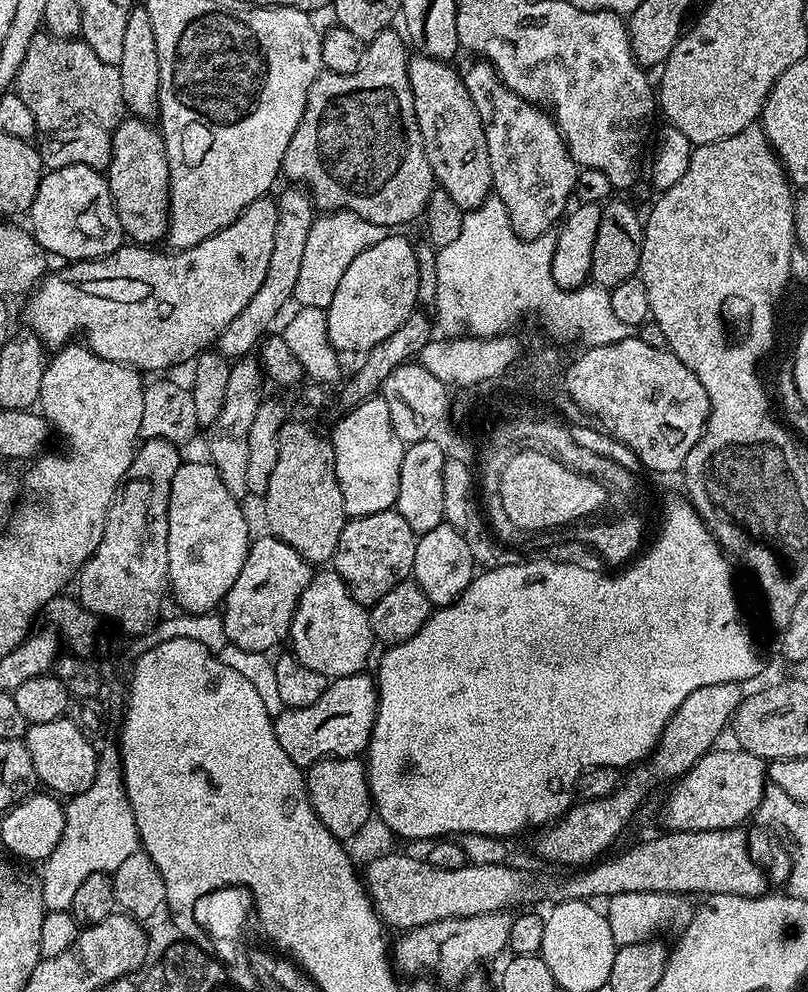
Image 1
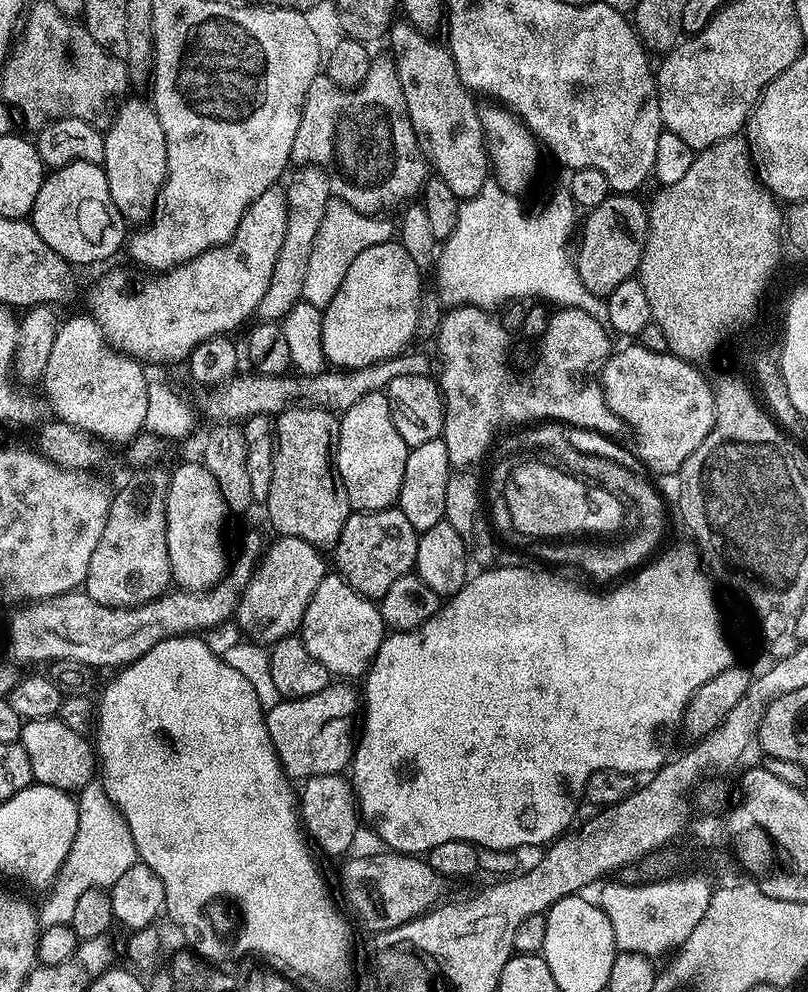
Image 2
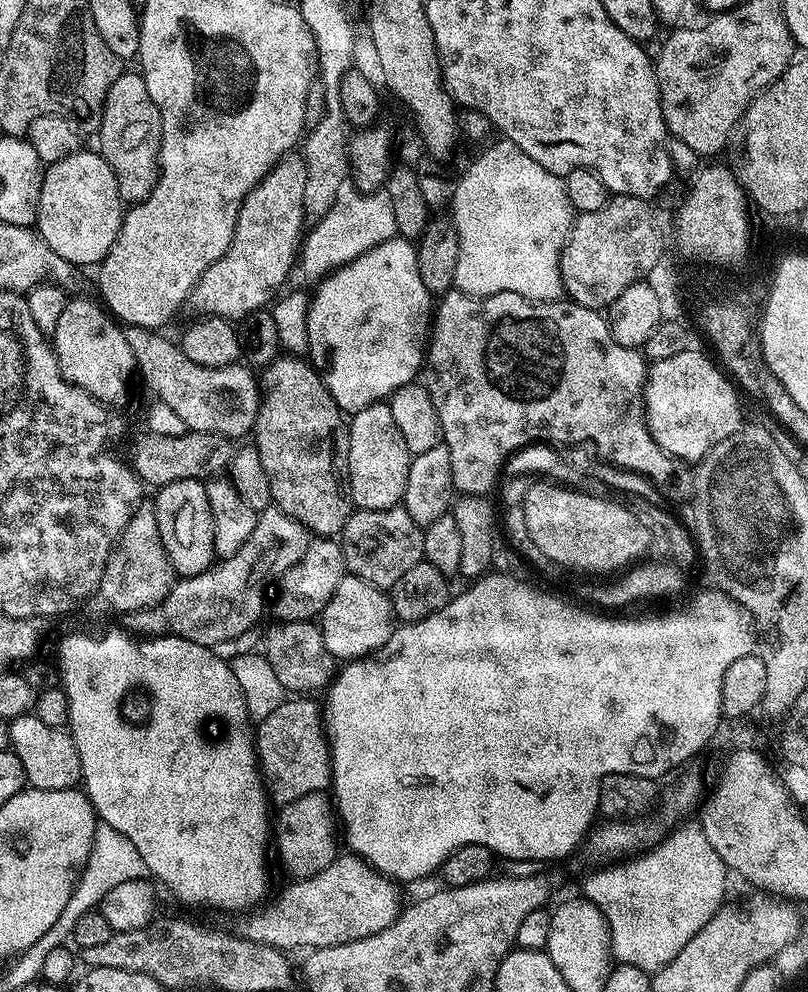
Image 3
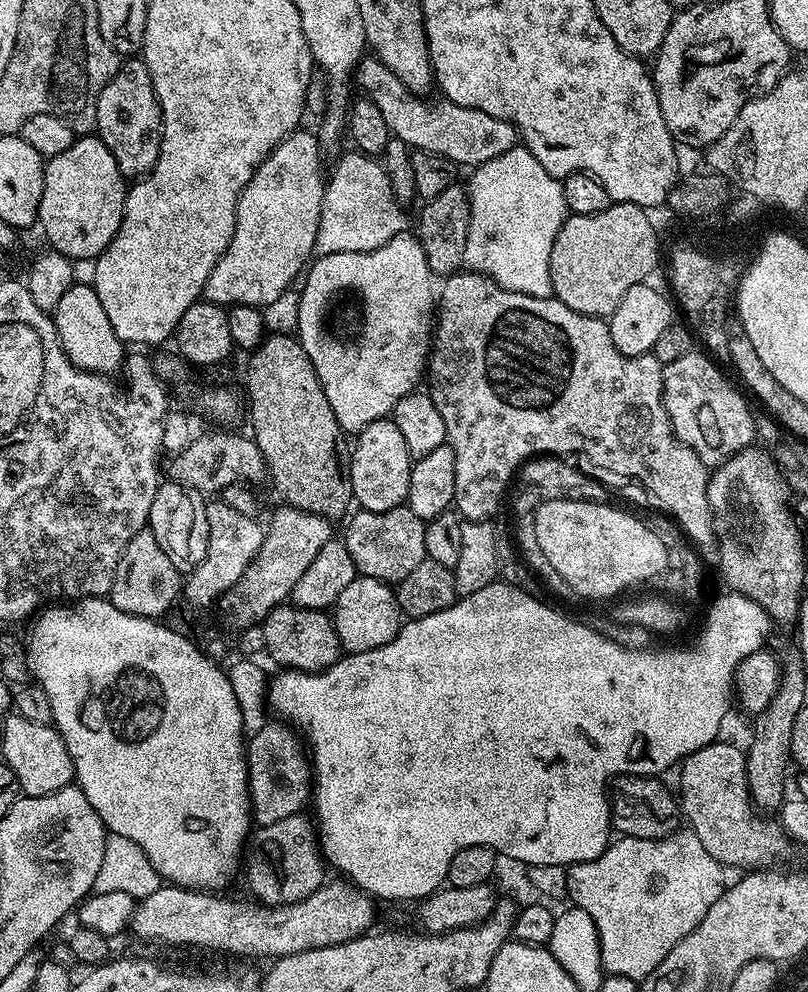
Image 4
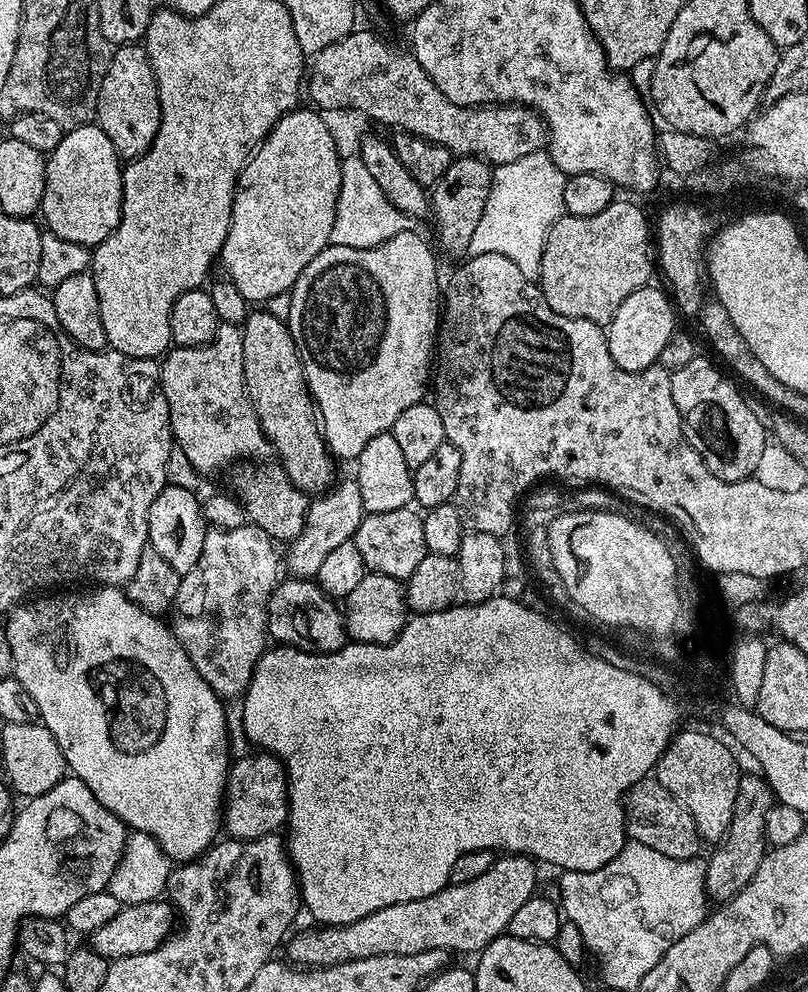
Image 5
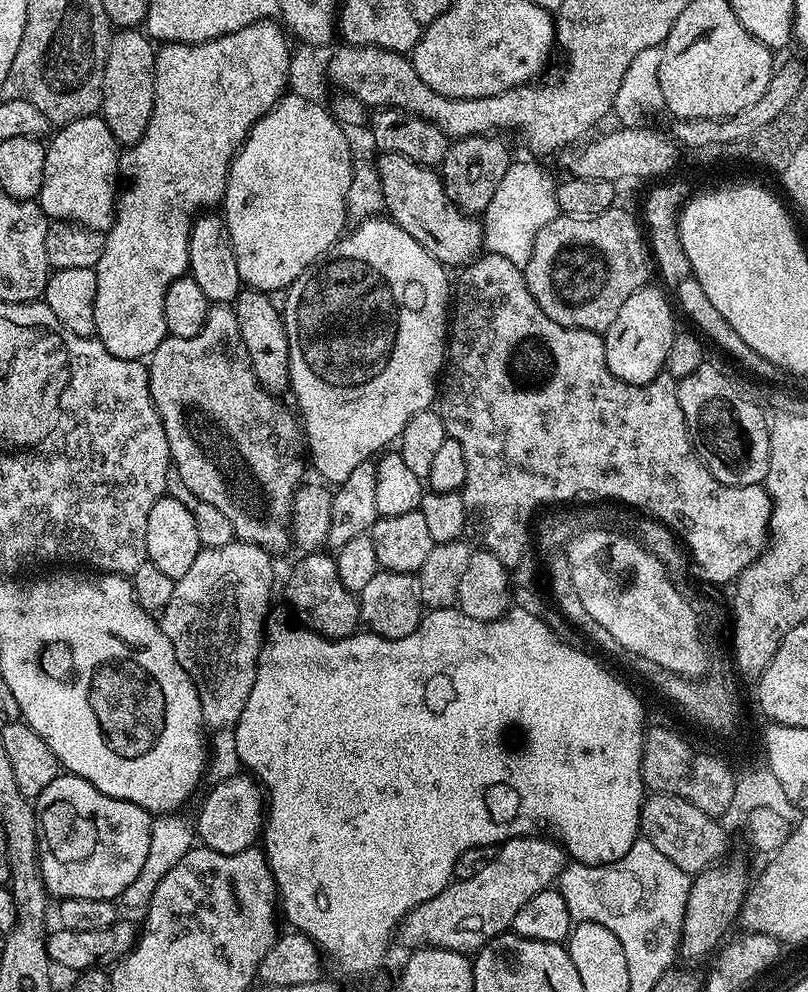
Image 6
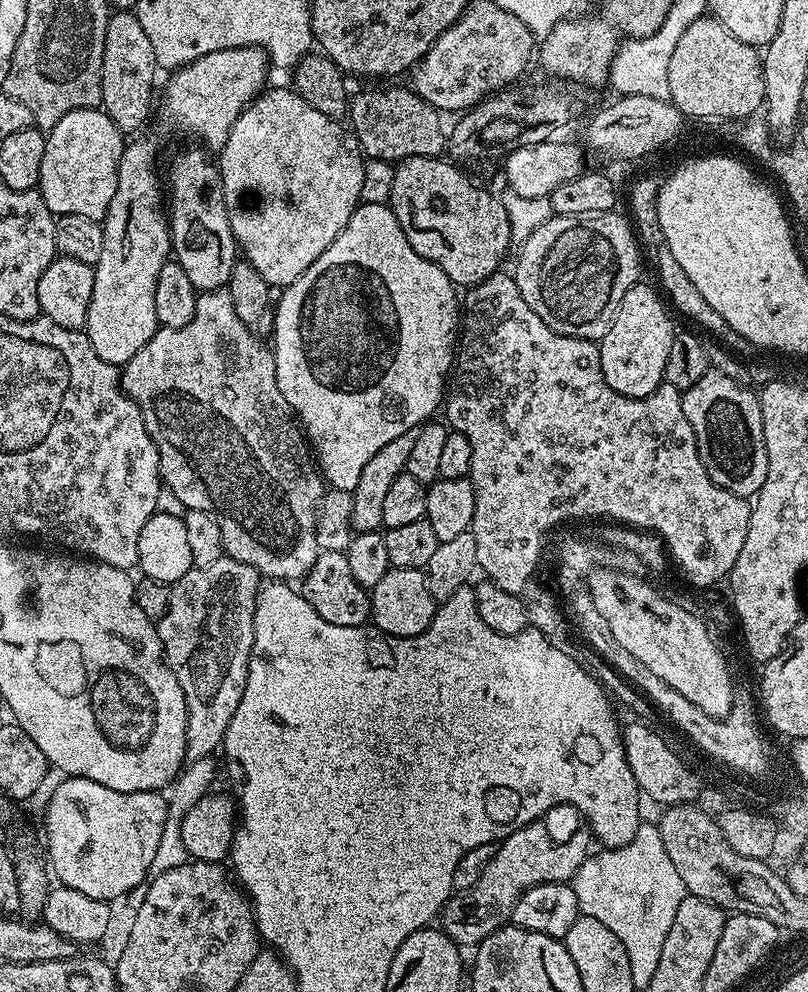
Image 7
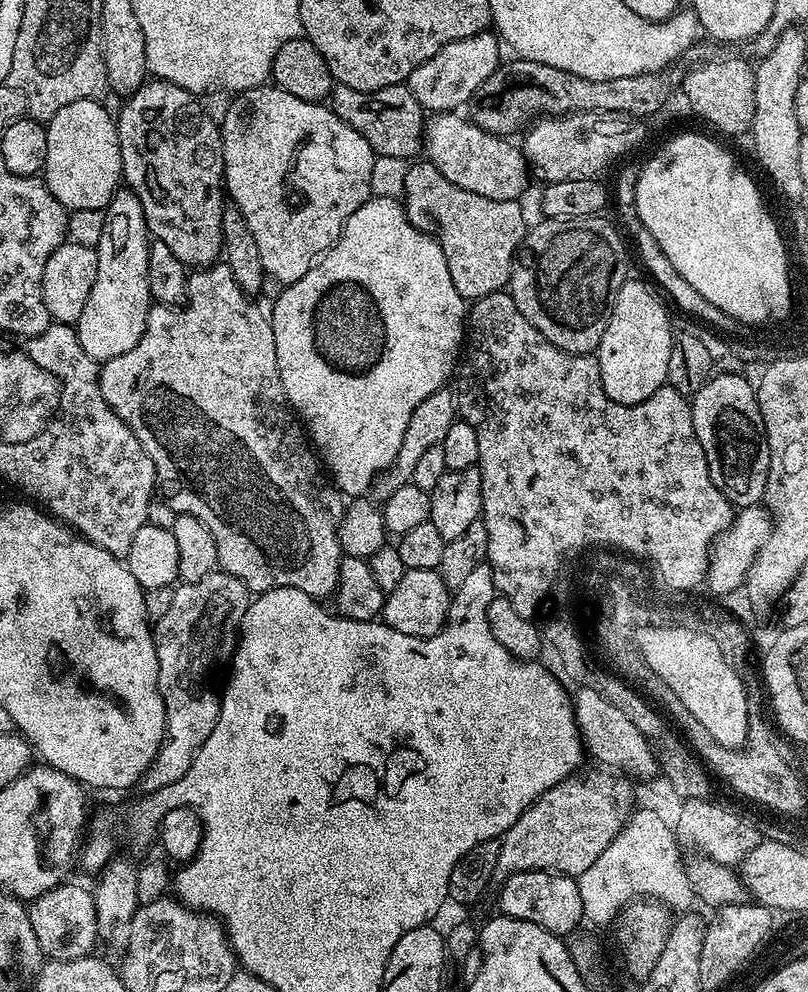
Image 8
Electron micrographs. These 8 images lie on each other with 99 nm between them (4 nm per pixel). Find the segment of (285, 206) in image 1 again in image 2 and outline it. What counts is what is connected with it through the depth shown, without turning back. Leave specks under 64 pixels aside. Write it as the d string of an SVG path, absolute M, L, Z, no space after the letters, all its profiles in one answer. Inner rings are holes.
M305 164L295 170L296 173L293 171L287 177L288 184L286 180L288 194L286 238L282 238L282 250L278 250L278 258L274 262L274 274L270 274L270 286L266 294L262 294L262 302L258 302L256 307L256 316L260 320L283 321L292 307L304 298L302 286L310 263L310 250L314 247L314 237L318 235L318 226L322 226L326 206L334 198L332 180L319 165Z

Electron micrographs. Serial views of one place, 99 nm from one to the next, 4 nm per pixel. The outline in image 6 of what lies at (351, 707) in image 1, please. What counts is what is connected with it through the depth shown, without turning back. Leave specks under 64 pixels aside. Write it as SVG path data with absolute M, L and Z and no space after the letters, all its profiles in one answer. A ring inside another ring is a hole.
M241 774L215 781L211 787L200 804L200 813L194 819L194 832L199 843L210 850L218 850L218 854L238 854L253 847L261 839L266 819L266 796L261 785L251 775Z

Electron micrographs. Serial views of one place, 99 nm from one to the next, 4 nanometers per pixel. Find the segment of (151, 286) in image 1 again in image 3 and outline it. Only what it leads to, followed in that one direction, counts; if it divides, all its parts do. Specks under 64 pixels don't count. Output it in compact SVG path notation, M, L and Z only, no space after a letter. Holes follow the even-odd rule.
M289 154L276 163L266 178L262 178L256 189L240 203L234 238L226 254L204 271L202 278L198 278L192 287L190 296L193 301L196 299L196 308L200 311L197 313L201 317L220 316L223 320L239 322L251 312L261 311L285 287L283 284L287 282L292 268L294 272L302 233L306 228L305 198L303 155Z

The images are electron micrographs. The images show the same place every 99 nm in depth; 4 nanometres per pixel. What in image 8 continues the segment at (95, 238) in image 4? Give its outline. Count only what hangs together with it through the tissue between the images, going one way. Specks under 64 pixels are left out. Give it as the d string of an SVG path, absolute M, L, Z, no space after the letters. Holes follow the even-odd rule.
M98 100L70 102L70 106L62 106L54 118L47 121L46 127L46 162L42 179L45 186L62 202L62 206L73 212L78 210L104 210L111 202L112 196L122 184L122 154L120 139L113 113L104 109L105 105Z

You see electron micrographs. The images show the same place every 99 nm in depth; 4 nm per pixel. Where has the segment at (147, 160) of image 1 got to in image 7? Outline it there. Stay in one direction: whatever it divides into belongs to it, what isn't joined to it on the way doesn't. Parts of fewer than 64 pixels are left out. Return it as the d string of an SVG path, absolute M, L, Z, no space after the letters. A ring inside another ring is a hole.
M113 11L108 18L106 42L102 50L102 110L112 119L114 126L118 126L120 133L139 133L136 131L147 122L152 112L152 87L156 84L156 72L158 65L154 58L154 46L150 46L150 38L146 30L142 30L142 22L138 22L135 11Z

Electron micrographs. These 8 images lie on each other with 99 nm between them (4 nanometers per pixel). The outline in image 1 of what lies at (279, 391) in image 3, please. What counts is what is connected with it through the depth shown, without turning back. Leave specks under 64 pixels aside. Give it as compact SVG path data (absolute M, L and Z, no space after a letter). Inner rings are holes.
M289 419L280 431L280 449L278 463L274 466L274 474L270 474L268 489L262 497L264 516L268 519L267 531L277 536L282 542L294 546L298 554L313 566L324 566L333 559L338 546L338 538L342 538L342 530L346 523L346 513L342 502L342 490L336 477L336 455L332 449L331 439L324 436L316 428L303 424L300 420Z

